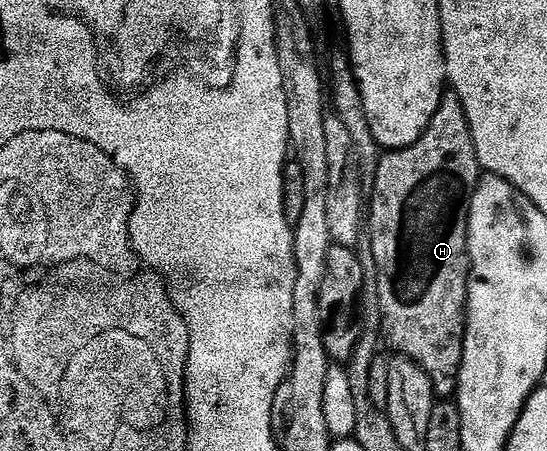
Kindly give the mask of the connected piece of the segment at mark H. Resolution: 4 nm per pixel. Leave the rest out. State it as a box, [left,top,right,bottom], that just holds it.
[369,93,481,400]

